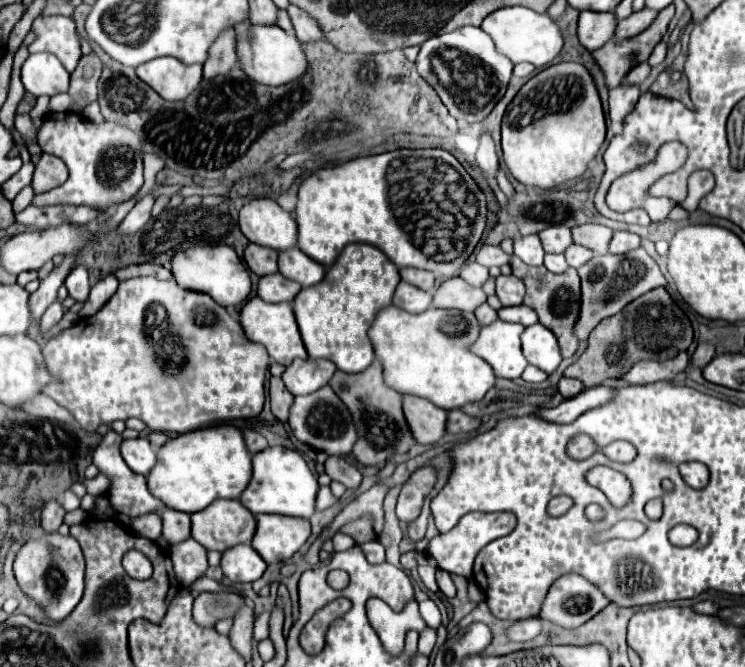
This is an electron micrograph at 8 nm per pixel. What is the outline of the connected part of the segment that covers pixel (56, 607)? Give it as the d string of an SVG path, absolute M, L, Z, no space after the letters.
M58 532L44 534L40 540L30 540L14 560L14 576L20 590L36 602L50 620L64 620L84 592L84 556L80 544L72 536L60 536Z

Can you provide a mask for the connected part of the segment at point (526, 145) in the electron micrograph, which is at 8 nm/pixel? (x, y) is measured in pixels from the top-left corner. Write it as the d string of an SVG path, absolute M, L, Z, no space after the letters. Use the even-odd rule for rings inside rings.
M560 62L538 72L520 88L502 118L502 150L510 174L524 186L538 186L542 190L582 176L588 162L594 160L594 156L598 154L604 136L606 124L596 84L588 68L578 62Z

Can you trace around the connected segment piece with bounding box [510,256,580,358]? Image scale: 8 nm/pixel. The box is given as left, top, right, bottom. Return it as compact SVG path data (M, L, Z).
M516 256L510 260L510 268L512 268L512 274L522 278L522 282L526 284L524 304L530 306L538 314L538 322L548 330L552 330L552 334L558 338L562 358L570 358L578 348L576 336L572 334L572 326L576 324L576 314L580 306L580 278L576 270L568 268L562 274L552 274L544 270L544 266L526 266Z

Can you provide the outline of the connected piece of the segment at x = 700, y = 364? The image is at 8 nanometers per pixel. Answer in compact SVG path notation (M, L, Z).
M698 344L696 352L692 354L692 364L696 368L704 368L714 358L714 346L712 344Z

